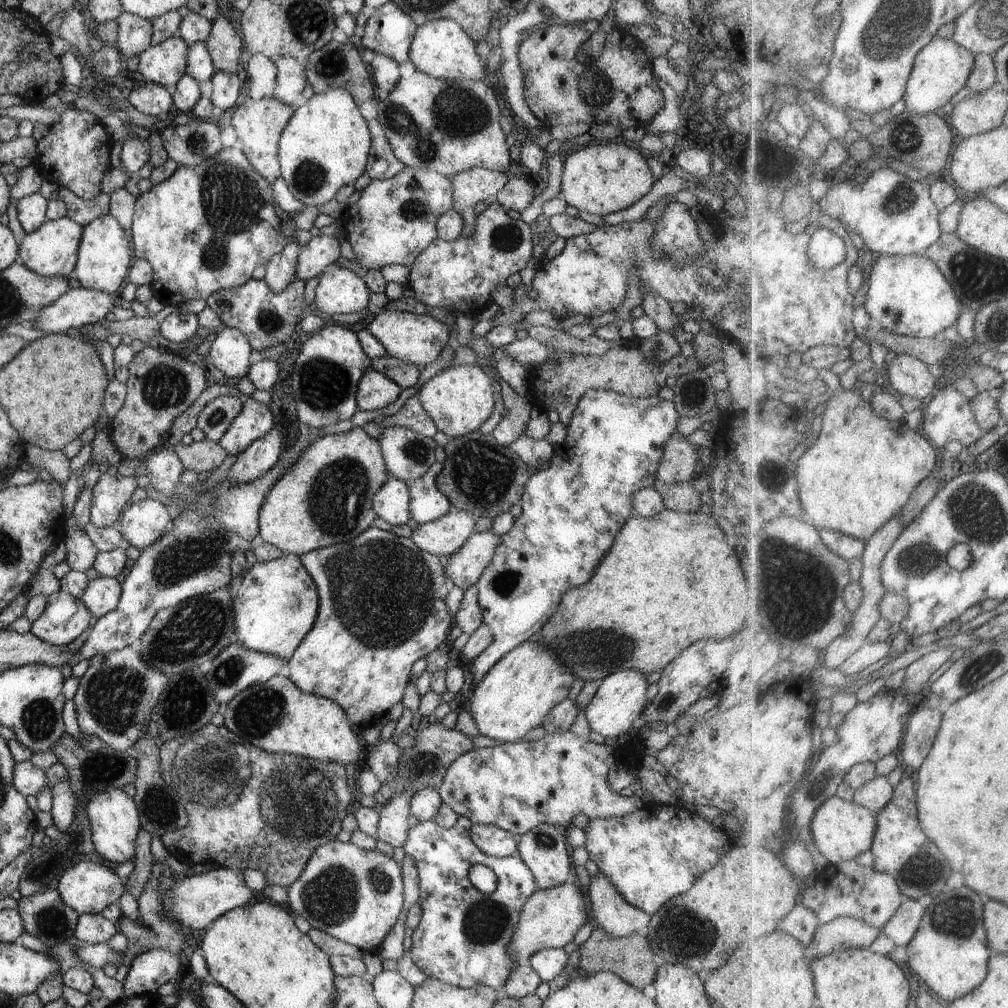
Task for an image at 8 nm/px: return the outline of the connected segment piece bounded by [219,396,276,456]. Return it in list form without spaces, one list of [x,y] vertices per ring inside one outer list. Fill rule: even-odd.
[[[249,396],[243,402],[240,414],[232,420],[228,430],[220,437],[220,446],[228,454],[238,456],[274,426],[275,420],[268,405]]]

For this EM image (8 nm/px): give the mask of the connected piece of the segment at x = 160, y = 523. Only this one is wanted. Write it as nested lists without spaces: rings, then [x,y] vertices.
[[[148,497],[124,509],[118,523],[121,526],[120,532],[126,540],[126,545],[132,545],[143,550],[167,532],[166,526],[170,524],[170,520],[172,519],[173,514],[167,506]]]

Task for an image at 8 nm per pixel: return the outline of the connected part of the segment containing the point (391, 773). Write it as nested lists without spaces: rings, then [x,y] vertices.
[[[377,740],[365,751],[365,766],[379,778],[382,785],[386,784],[397,777],[397,766],[402,753],[403,749],[390,740]]]

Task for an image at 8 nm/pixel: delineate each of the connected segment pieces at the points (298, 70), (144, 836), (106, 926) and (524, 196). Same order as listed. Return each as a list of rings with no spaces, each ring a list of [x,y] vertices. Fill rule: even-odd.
[[[278,57],[274,62],[277,68],[277,86],[272,97],[294,107],[298,106],[302,101],[300,94],[308,84],[305,68],[294,57]]]
[[[141,828],[135,840],[134,872],[132,872],[134,878],[130,878],[130,890],[134,896],[140,896],[154,866],[155,860],[151,853],[153,837],[147,830]]]
[[[84,913],[79,915],[74,929],[74,936],[88,944],[110,942],[118,932],[116,925],[106,919],[101,913]]]
[[[510,178],[494,197],[506,210],[519,215],[534,198],[532,179]]]

